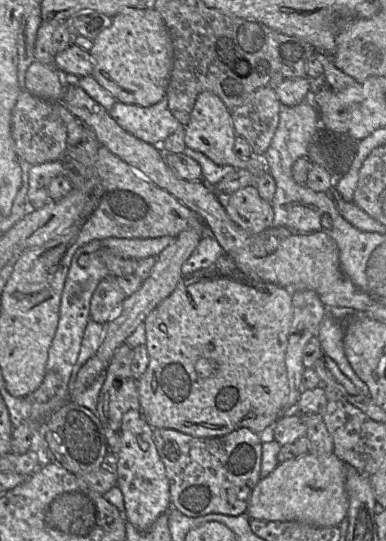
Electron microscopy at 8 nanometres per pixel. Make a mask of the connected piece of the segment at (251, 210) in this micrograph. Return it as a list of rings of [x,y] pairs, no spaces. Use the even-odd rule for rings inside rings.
[[[255,184],[225,197],[224,202],[229,217],[249,234],[259,234],[273,226],[272,204],[261,198]]]

